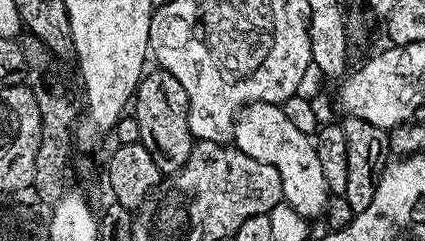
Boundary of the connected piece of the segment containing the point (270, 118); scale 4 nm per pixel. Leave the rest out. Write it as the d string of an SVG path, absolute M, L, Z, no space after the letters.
M249 103L242 108L234 120L232 143L239 151L248 153L248 157L256 157L256 161L264 161L280 173L283 200L301 219L314 221L325 212L332 192L320 170L320 157L316 157L313 138L300 133L300 129L284 117L279 104Z

